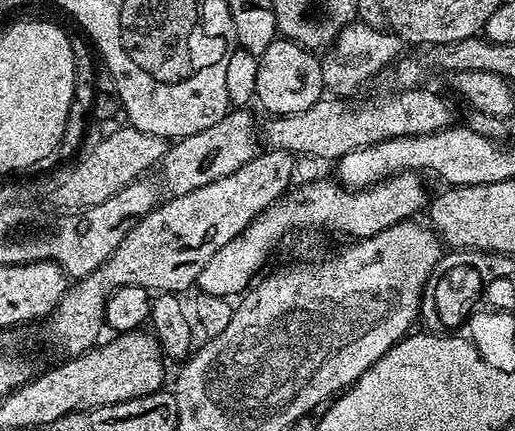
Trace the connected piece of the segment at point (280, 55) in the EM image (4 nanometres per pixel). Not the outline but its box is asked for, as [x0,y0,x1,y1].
[256,37,326,117]

